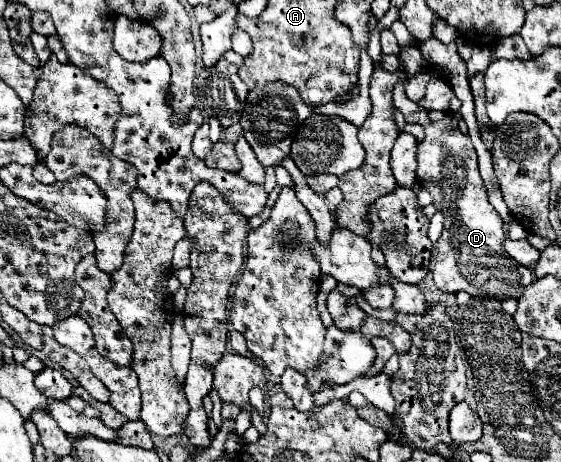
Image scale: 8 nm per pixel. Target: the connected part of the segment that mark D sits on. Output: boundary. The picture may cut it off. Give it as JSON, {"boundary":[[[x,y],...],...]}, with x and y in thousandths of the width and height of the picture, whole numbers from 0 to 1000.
{"boundary":[[[720,156],[720,169],[704,186],[702,234],[718,245],[725,268],[749,266],[756,275],[756,301],[745,305],[745,396],[774,426],[774,448],[799,470],[799,491],[791,491],[777,526],[777,621],[791,634],[831,630],[845,643],[881,643],[888,652],[927,647],[934,626],[948,617],[952,591],[923,565],[913,565],[898,543],[898,478],[870,435],[838,292],[816,284],[820,242],[802,242],[788,262],[766,262],[763,240],[725,212],[722,184],[729,171],[731,162]]]}

